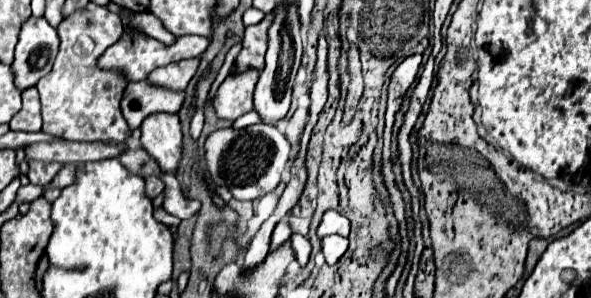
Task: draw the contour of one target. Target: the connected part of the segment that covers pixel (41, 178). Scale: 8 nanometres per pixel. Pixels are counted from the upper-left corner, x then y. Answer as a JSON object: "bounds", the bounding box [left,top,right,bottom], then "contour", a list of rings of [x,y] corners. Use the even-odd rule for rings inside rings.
{"bounds":[29,161,61,185],"contour":[[[29,161],[29,181],[33,185],[47,185],[55,173],[61,169],[61,163],[41,163],[41,161]]]}

